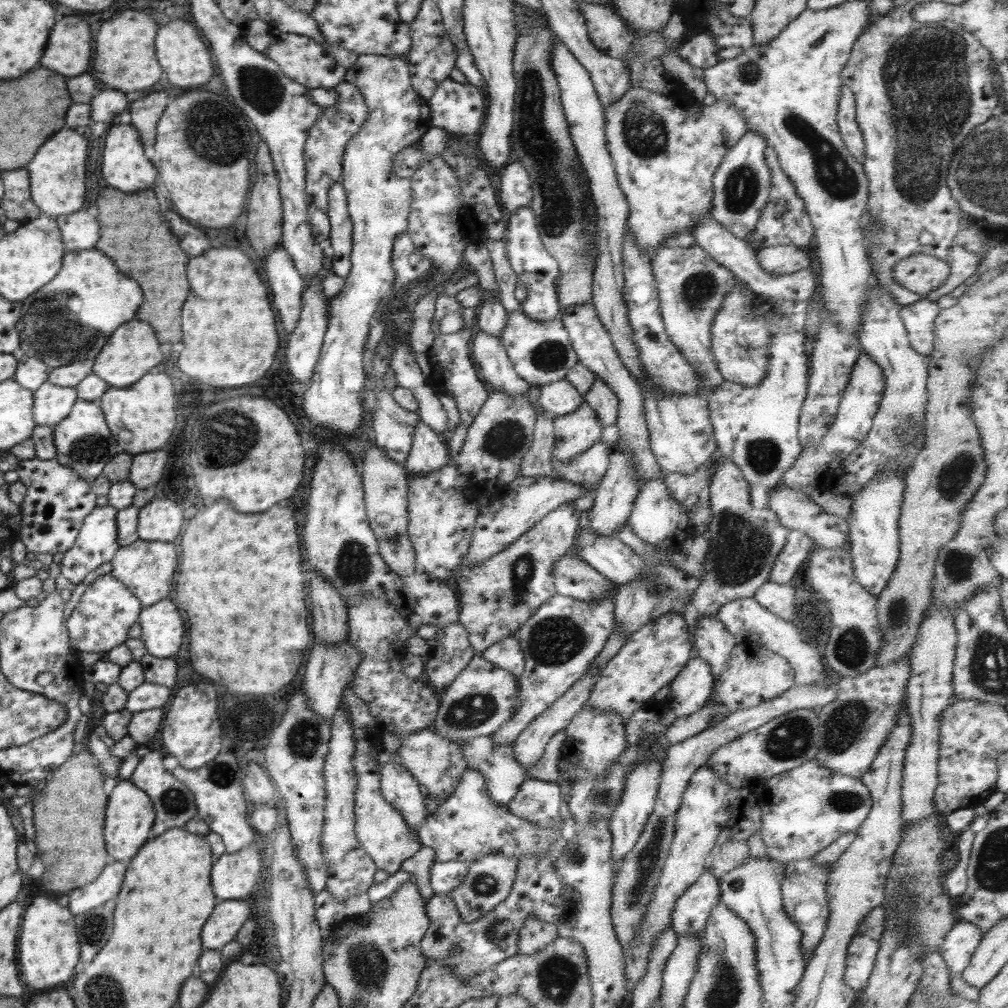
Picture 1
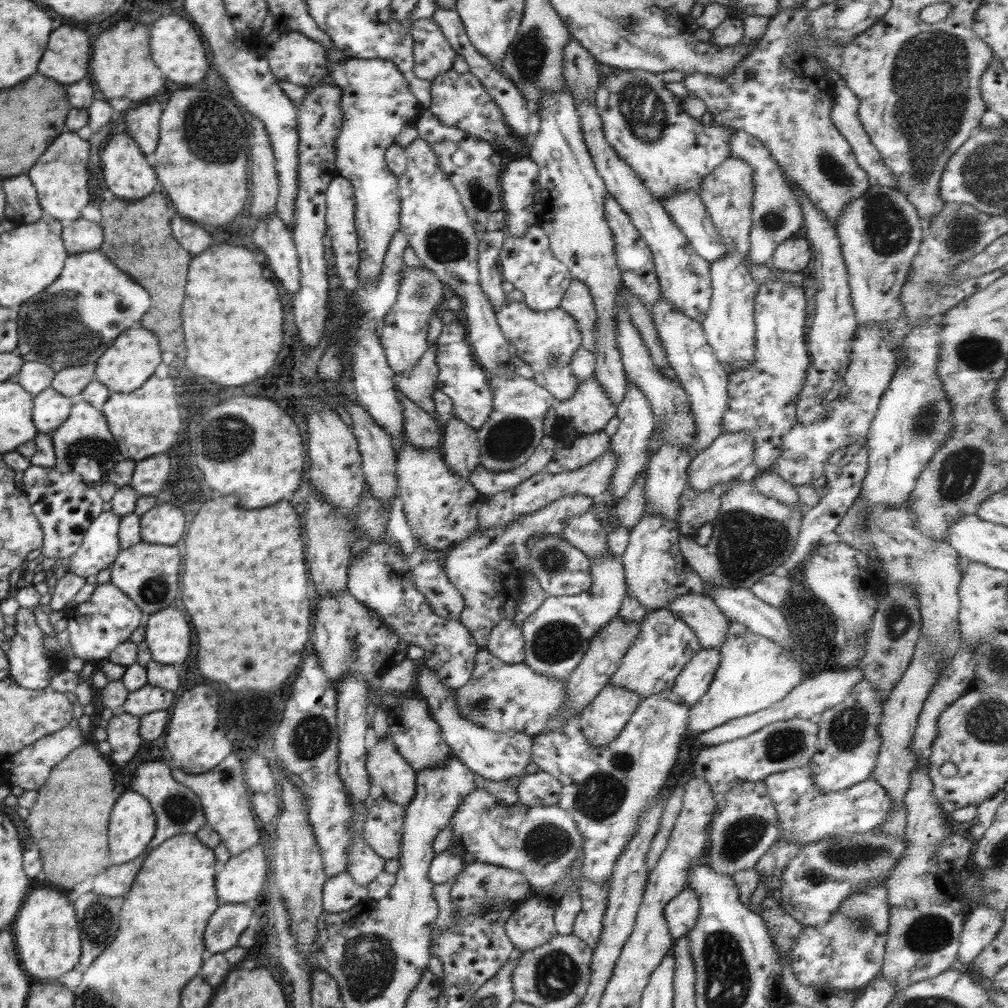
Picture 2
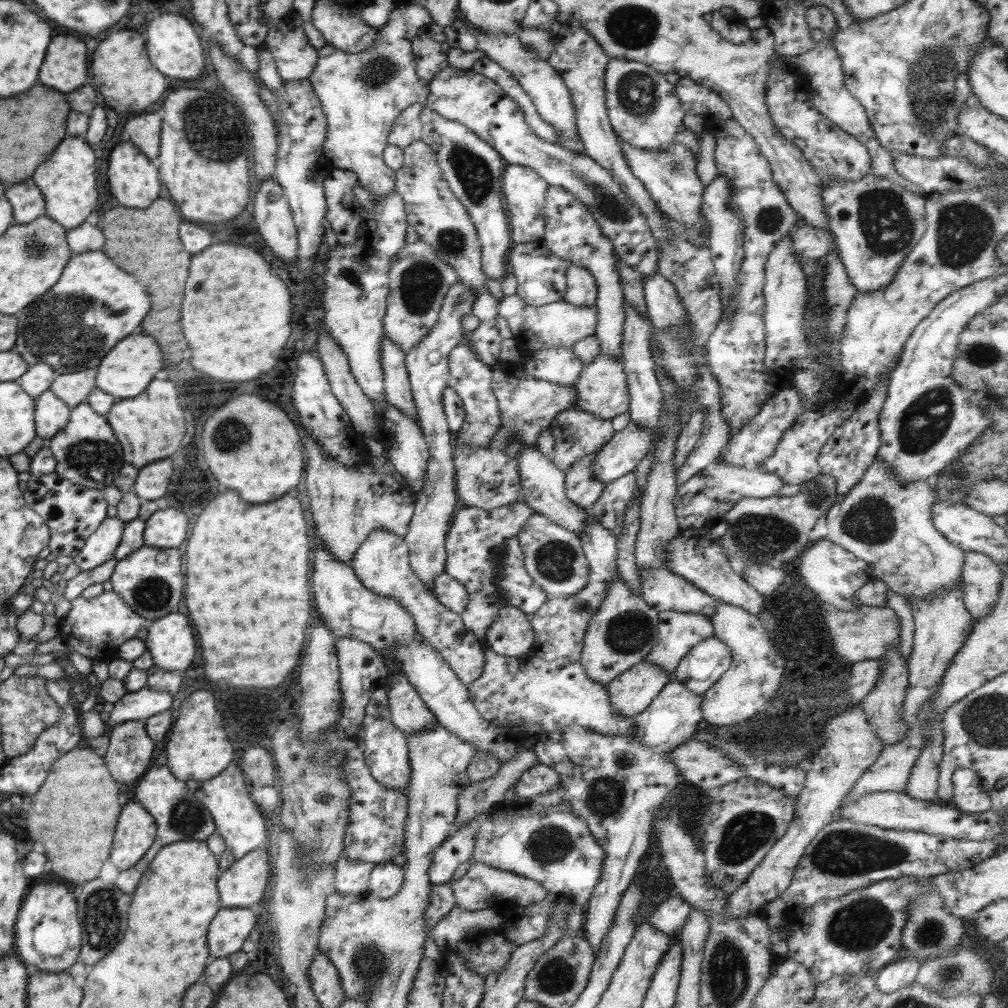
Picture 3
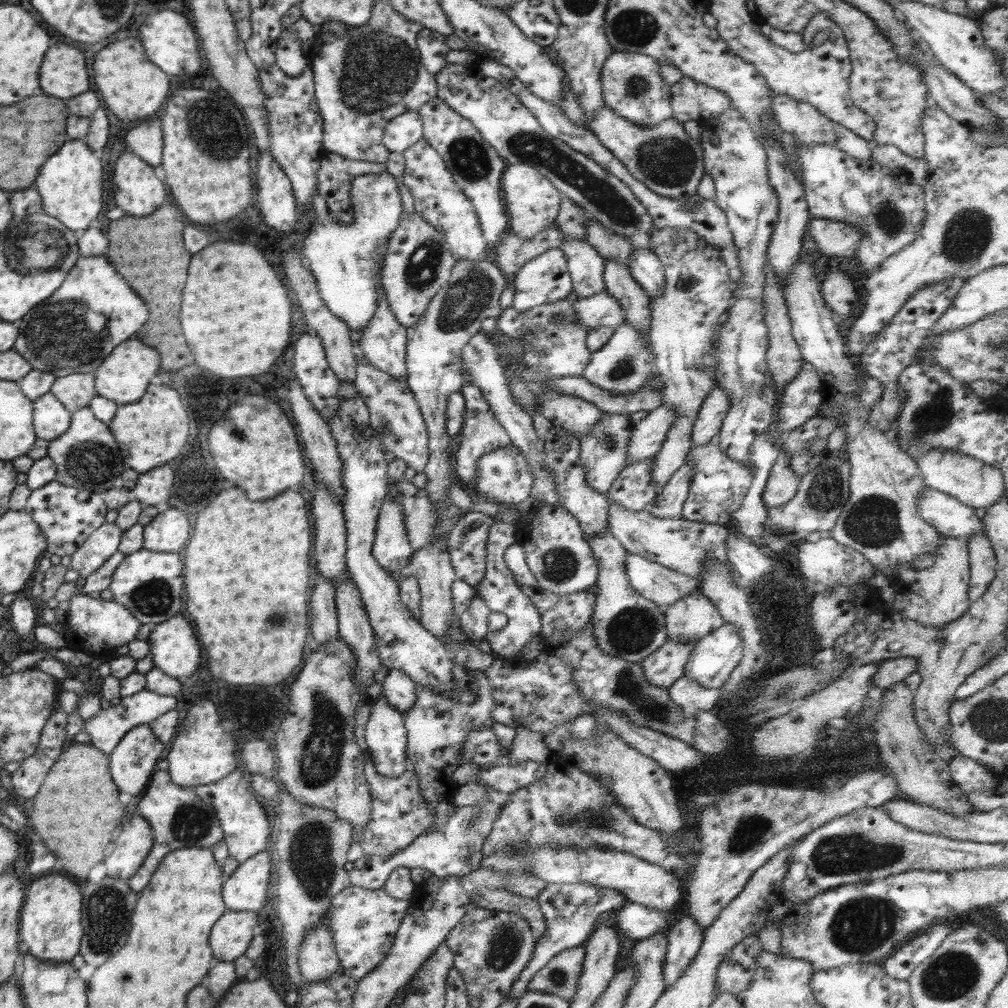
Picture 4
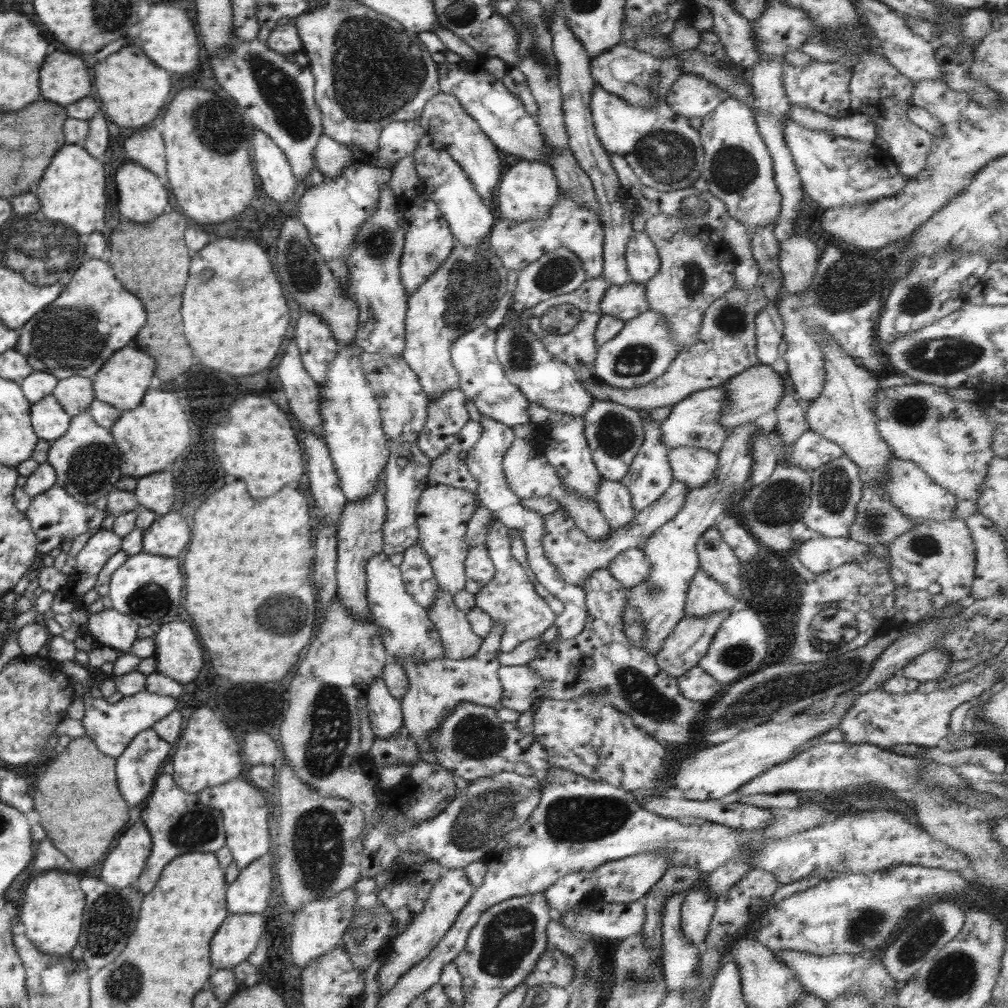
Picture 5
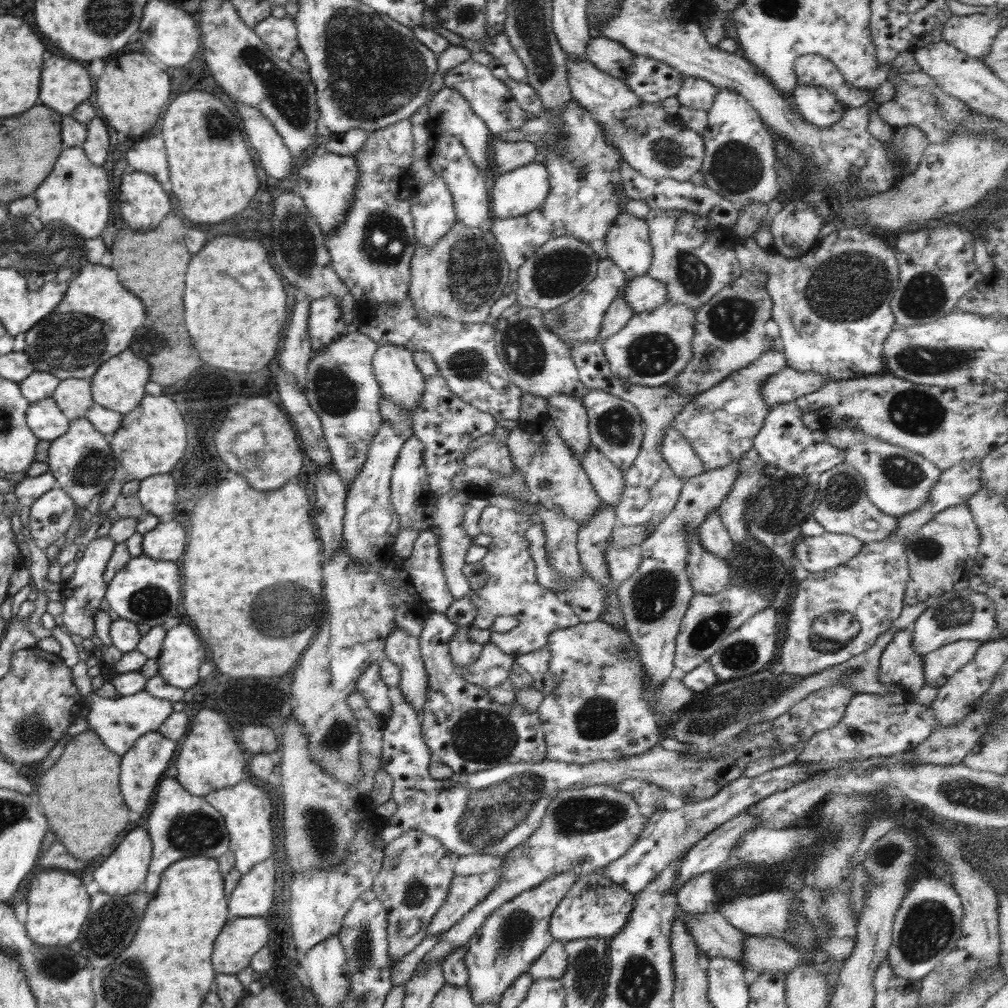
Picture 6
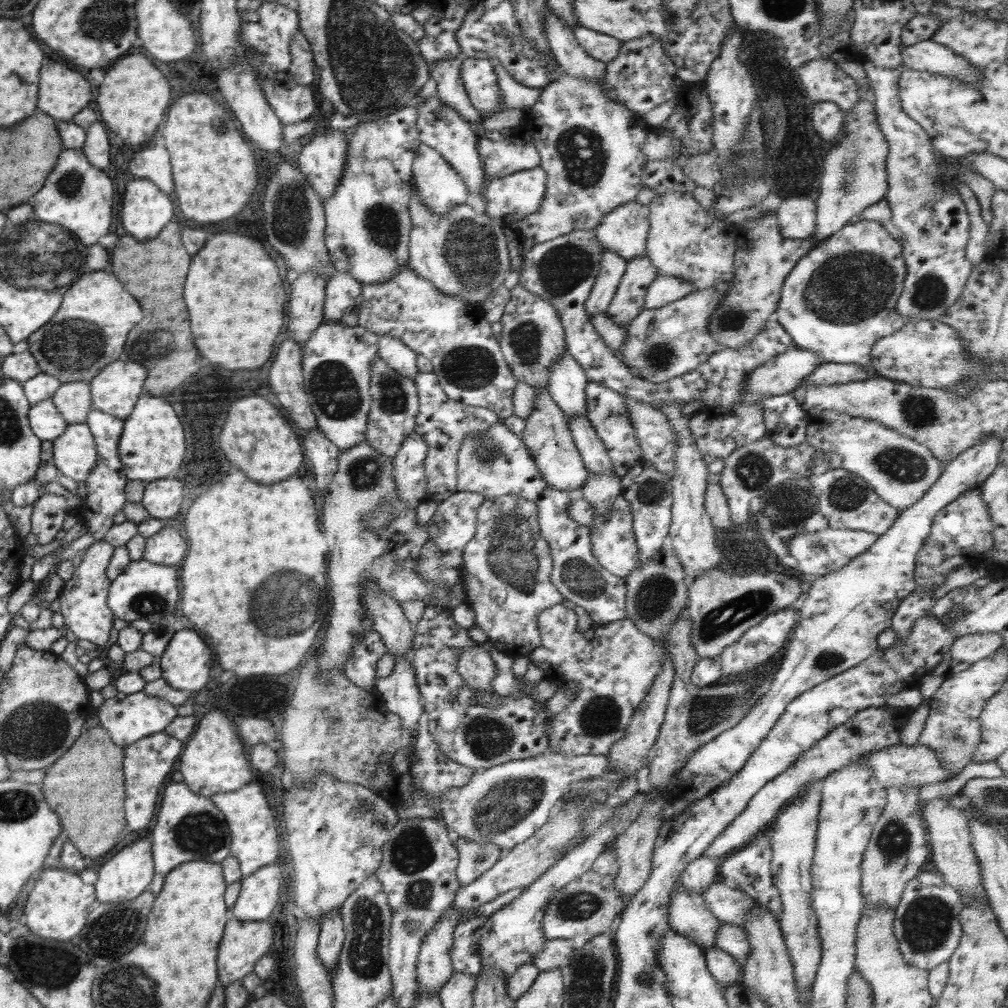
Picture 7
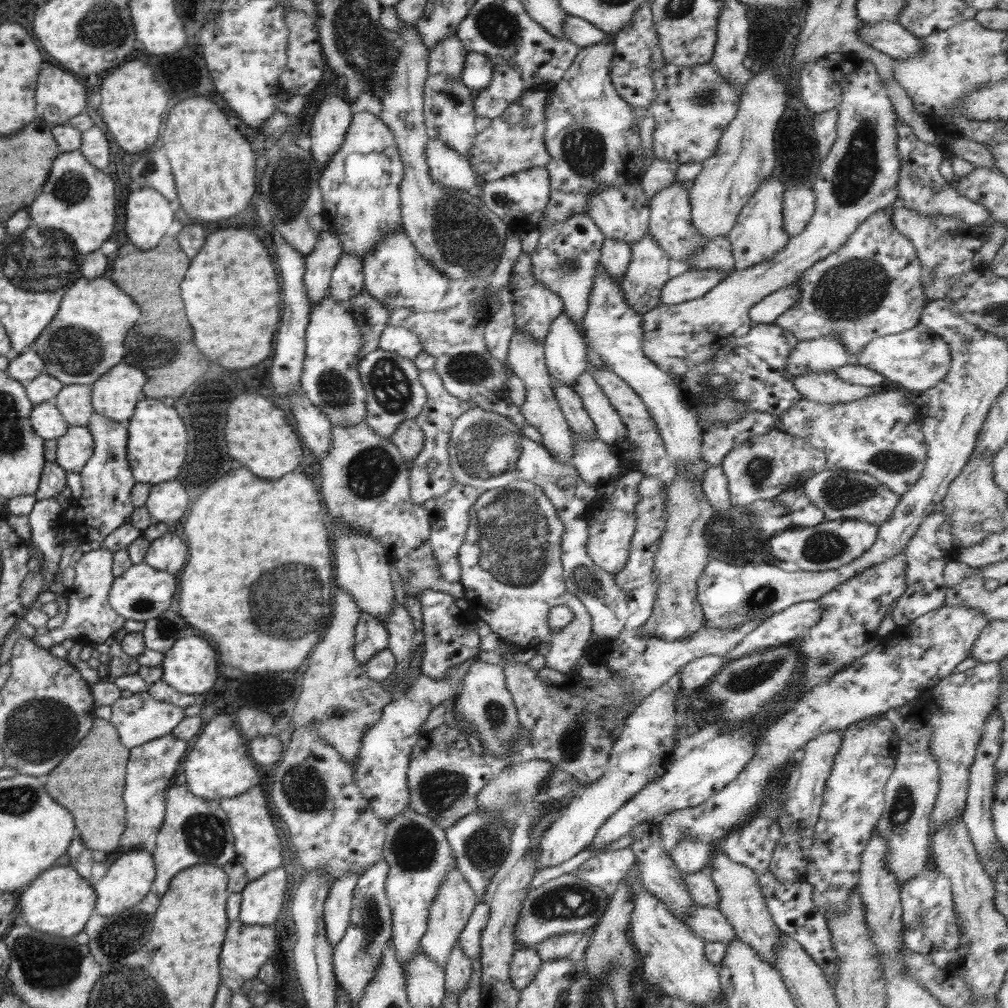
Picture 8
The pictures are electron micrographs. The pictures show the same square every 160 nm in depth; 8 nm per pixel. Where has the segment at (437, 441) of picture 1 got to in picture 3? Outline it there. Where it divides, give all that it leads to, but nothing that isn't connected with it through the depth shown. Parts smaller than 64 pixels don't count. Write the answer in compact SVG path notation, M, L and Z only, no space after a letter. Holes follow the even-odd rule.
M384 331L380 341L380 364L384 372L385 400L406 417L418 422L405 362L406 353L402 353L402 348L396 347Z

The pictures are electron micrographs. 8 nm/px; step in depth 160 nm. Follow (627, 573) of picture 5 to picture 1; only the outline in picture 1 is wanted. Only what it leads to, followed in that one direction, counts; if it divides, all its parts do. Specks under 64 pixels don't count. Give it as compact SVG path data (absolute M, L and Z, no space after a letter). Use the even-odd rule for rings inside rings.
M717 615L699 618L693 636L698 656L710 665L710 672L716 681L722 671L726 670L737 639L728 633Z

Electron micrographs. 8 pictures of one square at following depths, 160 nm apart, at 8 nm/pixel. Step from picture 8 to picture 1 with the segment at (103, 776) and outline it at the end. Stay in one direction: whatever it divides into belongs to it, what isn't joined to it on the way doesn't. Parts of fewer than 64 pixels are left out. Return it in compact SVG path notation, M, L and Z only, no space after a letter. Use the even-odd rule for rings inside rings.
M84 748L72 755L64 764L54 770L52 779L44 790L32 800L34 804L34 826L36 826L36 844L38 858L44 862L42 886L52 892L84 887L96 880L102 868L108 864L108 852L104 848L104 812L108 796L104 794L102 784L106 782L106 794L109 783L103 778L90 751Z

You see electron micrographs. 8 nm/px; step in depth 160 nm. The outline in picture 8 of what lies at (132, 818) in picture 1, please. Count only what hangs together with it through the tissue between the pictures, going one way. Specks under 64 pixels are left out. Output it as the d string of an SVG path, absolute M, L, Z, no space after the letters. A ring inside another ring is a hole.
M133 849L127 854L122 854L93 888L97 897L95 910L102 916L116 916L124 909L132 908L135 904L152 892L155 879L155 867L151 854L145 849Z

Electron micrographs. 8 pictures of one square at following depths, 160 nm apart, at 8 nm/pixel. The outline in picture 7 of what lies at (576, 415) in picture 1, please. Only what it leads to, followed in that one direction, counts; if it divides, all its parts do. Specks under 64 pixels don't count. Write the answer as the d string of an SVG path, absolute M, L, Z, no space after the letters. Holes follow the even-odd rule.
M731 280L711 286L706 290L694 290L666 306L652 309L645 308L626 326L626 344L620 350L620 355L624 359L622 362L629 366L635 376L650 383L664 383L698 369L698 365L706 363L712 354L719 352L722 348L718 343L714 343L714 339L707 332L707 322L715 308L723 301L730 285Z

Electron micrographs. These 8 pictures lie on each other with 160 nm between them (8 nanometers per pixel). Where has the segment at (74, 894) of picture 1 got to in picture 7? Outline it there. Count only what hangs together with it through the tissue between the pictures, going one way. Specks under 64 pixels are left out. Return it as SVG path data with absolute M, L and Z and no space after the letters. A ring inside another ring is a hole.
M172 781L167 784L156 824L152 828L151 850L155 873L147 891L158 894L168 872L184 862L202 860L221 864L230 855L231 840L226 817L209 797L194 794L183 782Z

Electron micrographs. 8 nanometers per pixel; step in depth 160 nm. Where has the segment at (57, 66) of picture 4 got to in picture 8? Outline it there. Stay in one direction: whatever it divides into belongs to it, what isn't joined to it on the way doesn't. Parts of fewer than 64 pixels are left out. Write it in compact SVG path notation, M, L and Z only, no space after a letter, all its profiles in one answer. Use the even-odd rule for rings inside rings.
M44 62L42 70L40 70L40 78L38 78L38 88L36 88L36 116L42 118L48 124L66 125L69 120L76 115L87 112L86 106L86 82L84 80L76 80L76 76Z

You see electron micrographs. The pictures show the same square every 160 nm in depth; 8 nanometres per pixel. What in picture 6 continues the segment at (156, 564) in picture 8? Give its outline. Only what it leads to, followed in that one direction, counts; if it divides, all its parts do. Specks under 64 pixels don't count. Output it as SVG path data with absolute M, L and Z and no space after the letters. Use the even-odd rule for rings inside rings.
M173 518L162 519L150 532L143 534L143 554L158 560L176 562L186 546L186 534Z

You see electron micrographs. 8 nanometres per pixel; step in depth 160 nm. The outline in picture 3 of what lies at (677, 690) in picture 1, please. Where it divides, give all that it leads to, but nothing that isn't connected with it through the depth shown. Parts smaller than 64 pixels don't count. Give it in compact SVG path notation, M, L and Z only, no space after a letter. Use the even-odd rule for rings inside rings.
M714 636L700 641L678 663L673 679L694 694L703 695L728 670L732 662L730 649Z

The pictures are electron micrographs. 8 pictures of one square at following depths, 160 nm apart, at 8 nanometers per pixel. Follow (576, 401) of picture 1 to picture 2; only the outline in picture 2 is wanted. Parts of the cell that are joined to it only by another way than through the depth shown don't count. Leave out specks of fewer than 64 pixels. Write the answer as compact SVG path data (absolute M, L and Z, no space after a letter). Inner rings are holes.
M554 366L544 373L536 373L534 382L548 390L558 401L568 400L576 392L579 384L578 379L572 375L570 366L564 368Z

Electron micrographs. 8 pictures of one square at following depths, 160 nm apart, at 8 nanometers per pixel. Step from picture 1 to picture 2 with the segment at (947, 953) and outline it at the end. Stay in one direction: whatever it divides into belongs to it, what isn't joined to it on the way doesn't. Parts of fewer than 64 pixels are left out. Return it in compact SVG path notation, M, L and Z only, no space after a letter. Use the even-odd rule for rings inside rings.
M978 906L965 918L960 933L957 966L970 965L995 937L1003 923L1005 911Z

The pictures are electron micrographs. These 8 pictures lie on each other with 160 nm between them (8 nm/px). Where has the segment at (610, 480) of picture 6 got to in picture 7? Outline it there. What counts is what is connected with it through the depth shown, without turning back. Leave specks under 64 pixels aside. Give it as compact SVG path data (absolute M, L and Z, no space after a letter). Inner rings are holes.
M586 416L570 417L568 427L589 476L613 472L614 465L608 456L609 450L598 438L597 432Z

